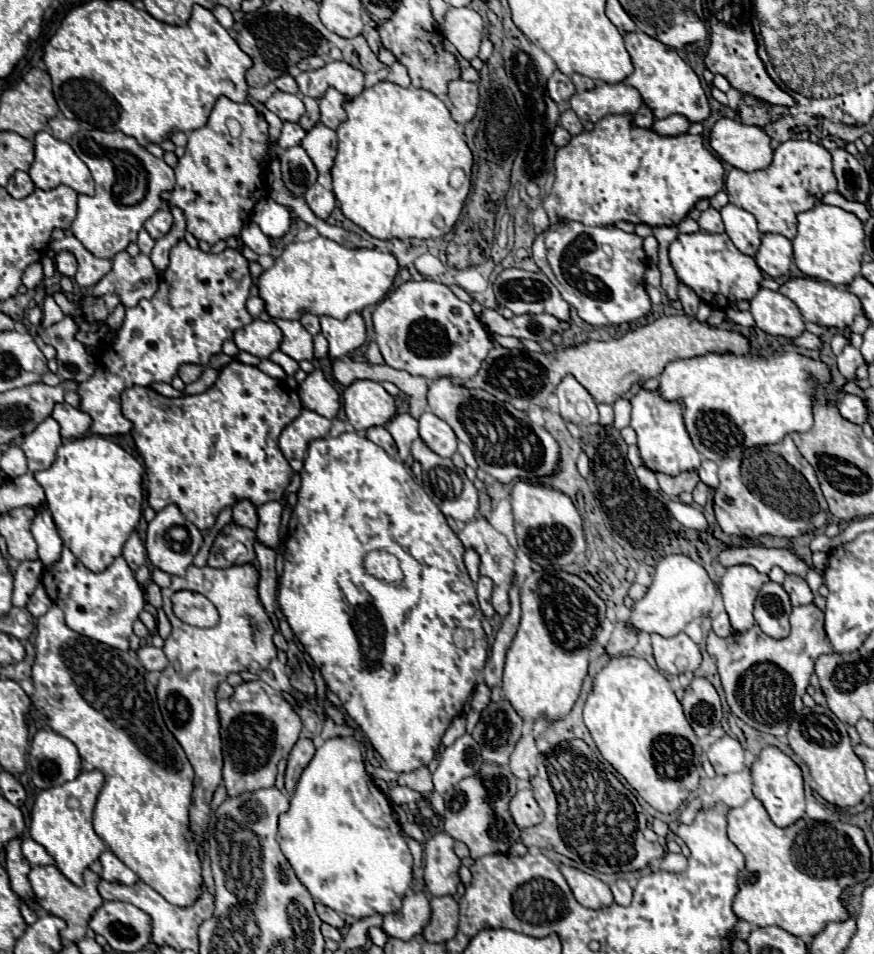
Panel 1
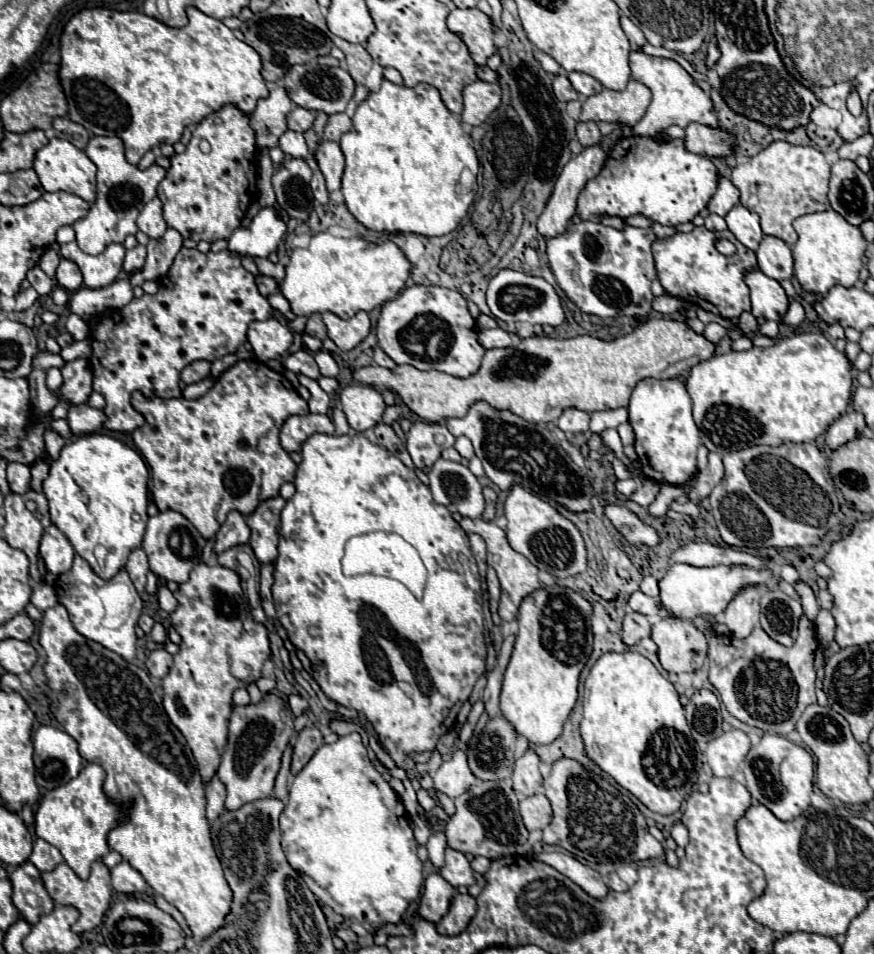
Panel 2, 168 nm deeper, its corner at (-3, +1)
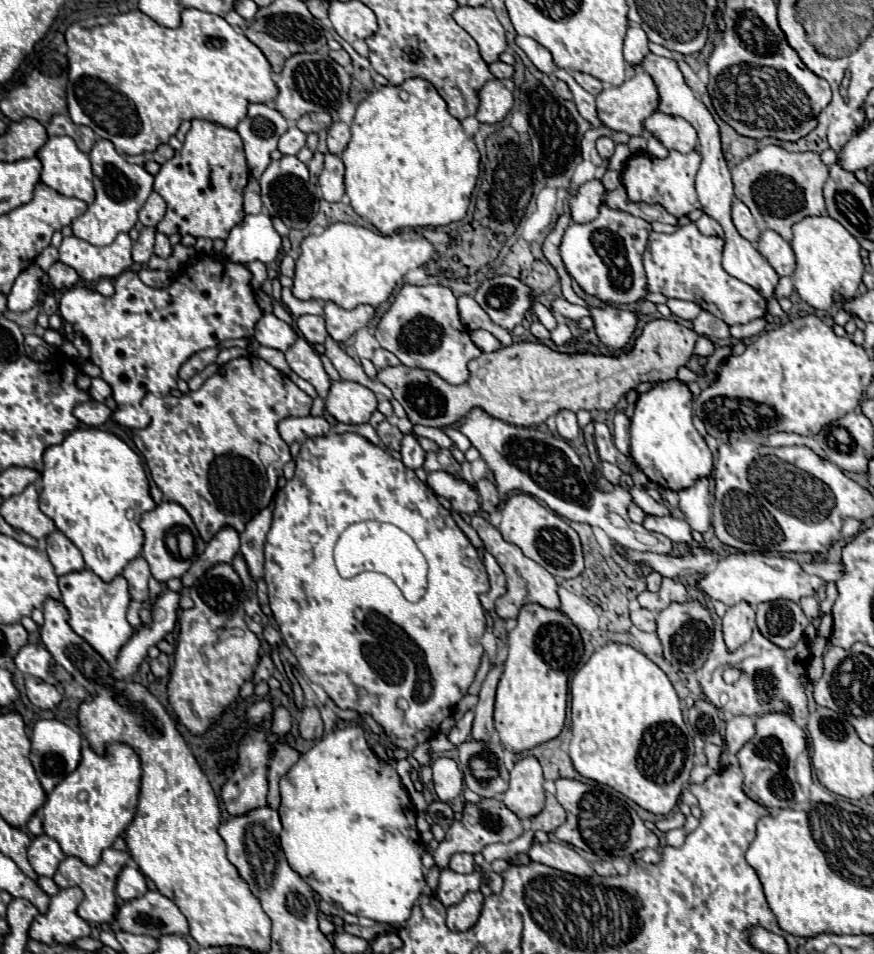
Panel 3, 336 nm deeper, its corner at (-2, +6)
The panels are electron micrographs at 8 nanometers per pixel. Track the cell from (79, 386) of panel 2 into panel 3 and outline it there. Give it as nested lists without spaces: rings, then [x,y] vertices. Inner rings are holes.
[[[92,378],[92,384],[90,384],[90,398],[92,400],[96,400],[96,402],[102,402],[104,398],[108,398],[110,396],[110,386],[102,380],[102,378]]]

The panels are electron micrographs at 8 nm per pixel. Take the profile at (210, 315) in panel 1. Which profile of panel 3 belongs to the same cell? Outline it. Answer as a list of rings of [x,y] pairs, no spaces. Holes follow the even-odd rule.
[[[202,254],[166,288],[146,286],[132,270],[126,270],[116,278],[116,294],[112,298],[104,298],[84,286],[74,286],[60,298],[58,312],[66,322],[70,322],[86,336],[90,344],[90,360],[102,370],[100,378],[112,388],[112,398],[118,404],[112,418],[128,428],[146,428],[150,424],[150,416],[140,404],[146,392],[160,396],[170,394],[168,390],[176,386],[180,366],[194,352],[218,346],[228,338],[250,338],[254,334],[254,324],[260,320],[262,310],[256,304],[250,282],[252,274],[244,264],[234,264]]]

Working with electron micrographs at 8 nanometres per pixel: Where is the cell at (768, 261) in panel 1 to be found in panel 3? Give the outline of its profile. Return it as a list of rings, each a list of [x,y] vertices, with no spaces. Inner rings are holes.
[[[764,230],[760,234],[756,250],[772,264],[772,268],[778,272],[778,276],[790,276],[796,268],[796,256],[786,240],[782,240],[780,234],[774,230]]]

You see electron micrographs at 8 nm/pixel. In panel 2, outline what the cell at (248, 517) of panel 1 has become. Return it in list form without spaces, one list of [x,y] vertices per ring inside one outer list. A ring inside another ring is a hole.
[[[231,511],[227,515],[227,521],[221,525],[221,529],[215,535],[213,551],[219,555],[235,545],[245,545],[249,541],[249,527],[245,523],[245,517],[237,511]]]

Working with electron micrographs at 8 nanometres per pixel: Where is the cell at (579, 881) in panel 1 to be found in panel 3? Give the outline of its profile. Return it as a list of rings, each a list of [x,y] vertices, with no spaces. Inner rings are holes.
[[[546,842],[546,844],[536,844],[528,850],[530,860],[546,864],[550,868],[574,874],[574,876],[582,876],[582,878],[590,878],[594,874],[594,868],[590,866],[590,862],[586,862],[572,846],[568,844],[560,844],[560,842]]]

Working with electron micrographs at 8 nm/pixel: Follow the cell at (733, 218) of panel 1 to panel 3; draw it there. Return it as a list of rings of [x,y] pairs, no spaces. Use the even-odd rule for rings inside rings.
[[[740,200],[732,202],[732,222],[734,222],[734,226],[736,226],[736,230],[738,230],[738,234],[742,238],[746,238],[748,242],[756,244],[756,240],[760,236],[760,230],[756,226],[748,206],[744,202],[740,202]]]

